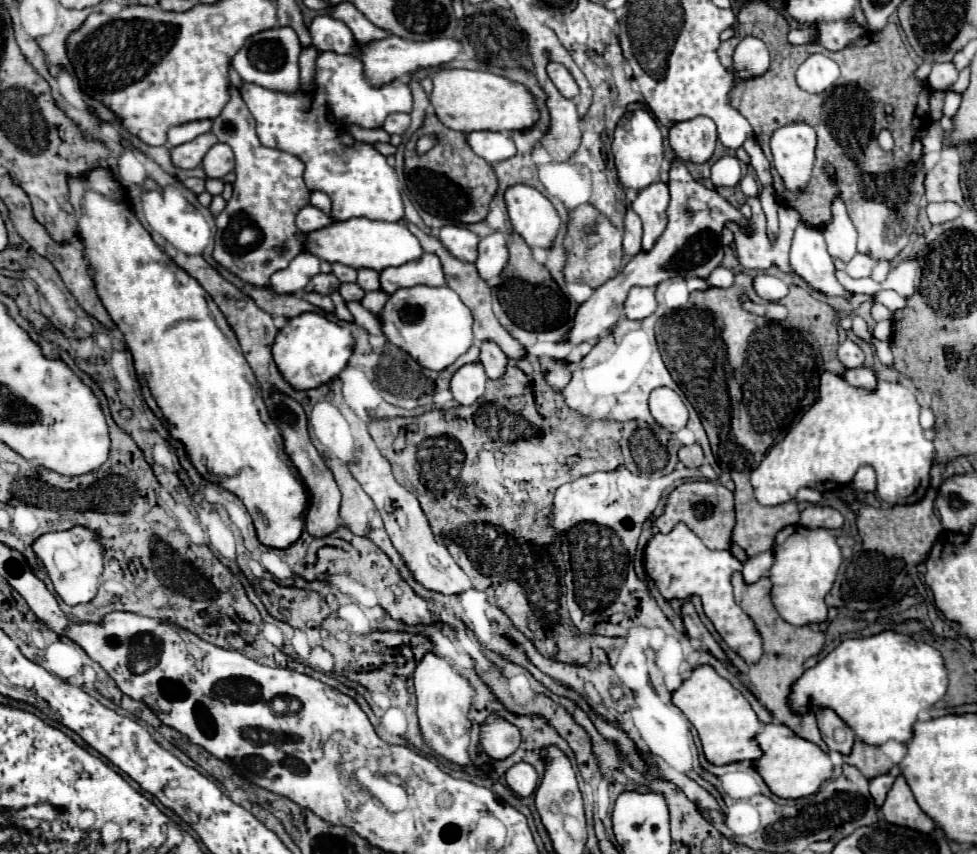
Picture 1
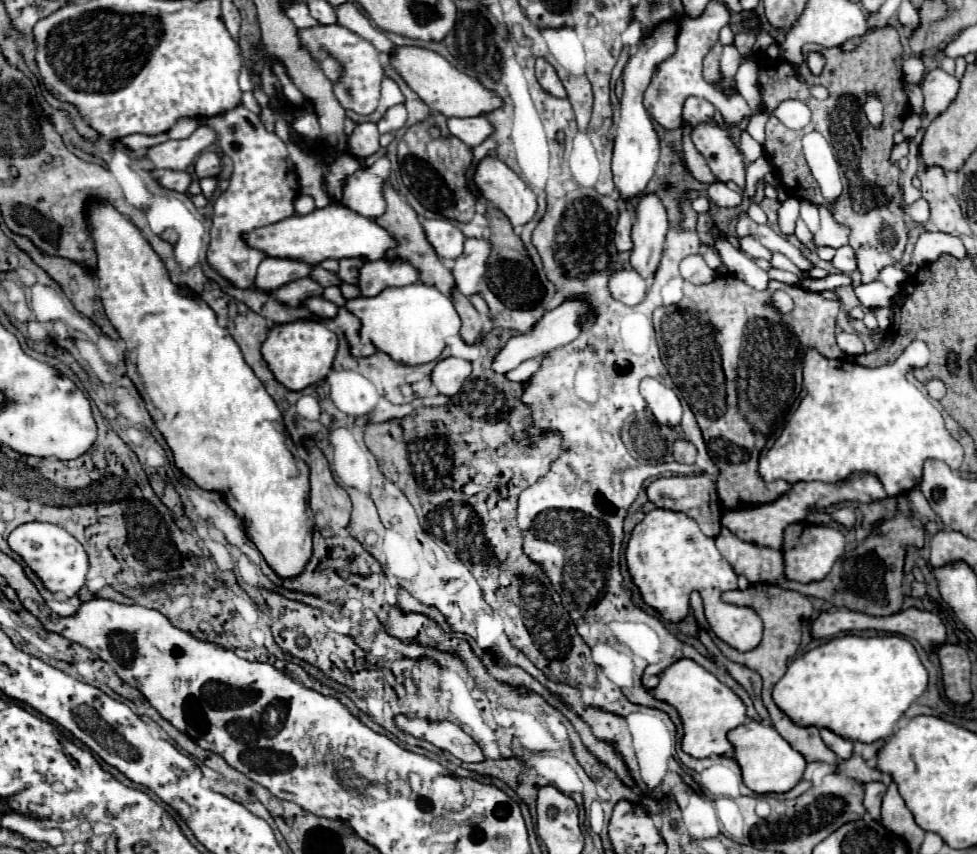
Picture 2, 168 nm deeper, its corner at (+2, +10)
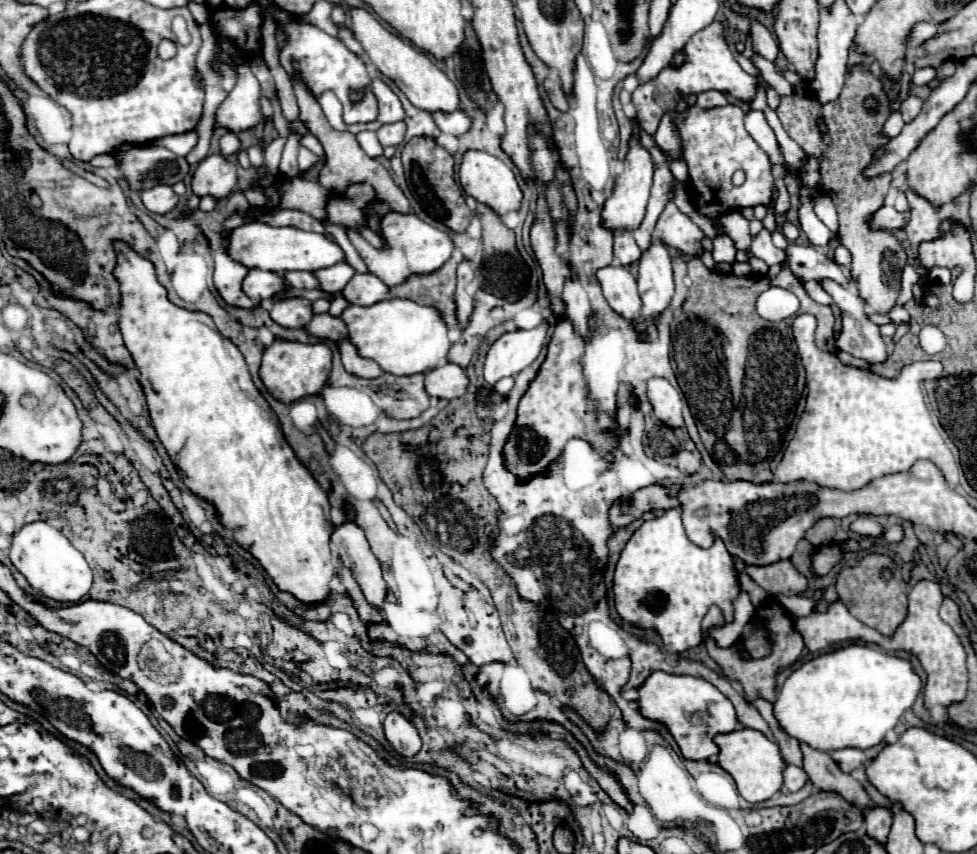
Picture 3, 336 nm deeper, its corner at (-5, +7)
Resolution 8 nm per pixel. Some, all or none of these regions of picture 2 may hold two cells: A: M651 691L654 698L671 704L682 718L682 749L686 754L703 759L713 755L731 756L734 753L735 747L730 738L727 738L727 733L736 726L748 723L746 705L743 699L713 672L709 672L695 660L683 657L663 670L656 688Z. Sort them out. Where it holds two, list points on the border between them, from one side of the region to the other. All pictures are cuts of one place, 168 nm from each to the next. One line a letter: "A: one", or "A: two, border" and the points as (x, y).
A: one

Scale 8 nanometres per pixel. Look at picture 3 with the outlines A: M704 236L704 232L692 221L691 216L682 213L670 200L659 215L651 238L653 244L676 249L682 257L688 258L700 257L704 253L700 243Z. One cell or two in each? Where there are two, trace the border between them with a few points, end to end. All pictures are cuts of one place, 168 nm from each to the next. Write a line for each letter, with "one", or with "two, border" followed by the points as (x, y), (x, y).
A: one

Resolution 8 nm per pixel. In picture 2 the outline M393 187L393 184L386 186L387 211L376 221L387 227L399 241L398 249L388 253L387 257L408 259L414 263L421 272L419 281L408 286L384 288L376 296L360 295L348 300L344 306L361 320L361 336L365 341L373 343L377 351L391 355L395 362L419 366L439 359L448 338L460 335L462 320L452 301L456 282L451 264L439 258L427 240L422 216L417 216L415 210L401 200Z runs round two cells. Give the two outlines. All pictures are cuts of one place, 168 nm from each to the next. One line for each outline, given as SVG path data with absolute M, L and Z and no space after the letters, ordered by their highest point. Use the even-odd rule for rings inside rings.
M393 184L386 186L387 211L376 219L377 223L387 227L387 230L392 232L399 241L398 249L388 253L387 257L408 259L421 272L419 282L436 286L440 291L443 291L443 294L452 297L453 290L456 289L456 282L451 264L439 258L435 248L427 240L426 231L422 226L422 216L417 216L415 210L407 202L401 200L401 196L393 190L393 187Z
M414 282L408 286L384 288L376 296L358 296L348 300L345 308L353 312L361 320L361 336L365 341L373 343L377 351L385 352L395 359L395 362L406 363L409 366L419 366L438 360L441 352L447 346L448 338L460 335L462 320L455 308L452 297L443 294L438 287L428 283Z

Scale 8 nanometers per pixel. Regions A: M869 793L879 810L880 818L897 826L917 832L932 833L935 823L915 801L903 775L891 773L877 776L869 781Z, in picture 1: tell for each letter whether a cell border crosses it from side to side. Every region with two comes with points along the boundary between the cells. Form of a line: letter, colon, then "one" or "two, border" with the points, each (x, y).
A: two, border (895, 776), (887, 793), (880, 809)

